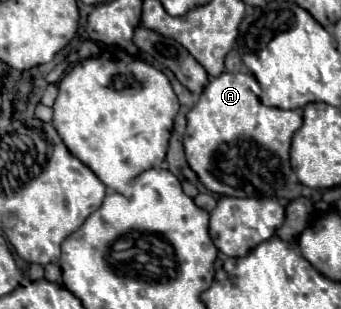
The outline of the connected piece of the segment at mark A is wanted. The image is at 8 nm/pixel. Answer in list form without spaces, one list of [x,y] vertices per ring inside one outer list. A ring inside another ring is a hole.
[[[224,71],[222,75],[210,79],[200,95],[200,101],[188,113],[188,127],[184,133],[186,159],[190,169],[198,175],[200,183],[212,193],[230,197],[274,197],[292,173],[290,141],[294,131],[302,125],[302,115],[300,111],[266,107],[257,94],[259,90],[260,85],[253,75]]]

